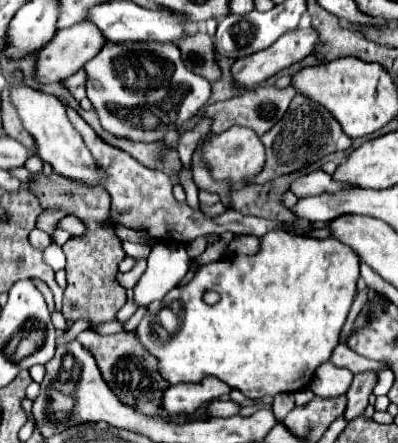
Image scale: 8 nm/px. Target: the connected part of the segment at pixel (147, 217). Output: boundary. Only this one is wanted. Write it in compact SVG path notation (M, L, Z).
M68 109L68 119L72 121L74 129L82 135L86 147L90 149L90 153L96 157L96 161L100 163L100 167L104 167L104 171L108 171L108 193L112 197L112 217L126 225L126 227L148 227L148 231L156 237L156 239L164 239L164 241L176 241L176 243L190 243L200 235L210 235L210 233L224 233L230 231L234 235L256 235L256 237L264 237L268 231L272 229L282 229L282 231L290 231L294 235L308 235L308 231L312 229L312 225L308 221L302 219L294 219L288 223L280 223L280 221L268 221L268 219L258 219L258 217L248 217L242 215L240 211L234 209L226 209L222 215L218 217L208 217L198 209L188 207L186 203L178 203L172 195L172 181L166 173L162 171L154 171L148 169L144 165L140 165L136 159L132 159L128 153L106 145L92 129L90 125L74 111Z

